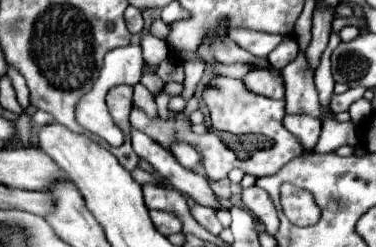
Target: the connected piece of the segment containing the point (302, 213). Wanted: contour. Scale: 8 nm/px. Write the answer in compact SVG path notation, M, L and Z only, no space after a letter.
M287 183L281 186L280 197L281 207L291 223L307 227L319 221L319 207L313 203L315 199L310 192Z

